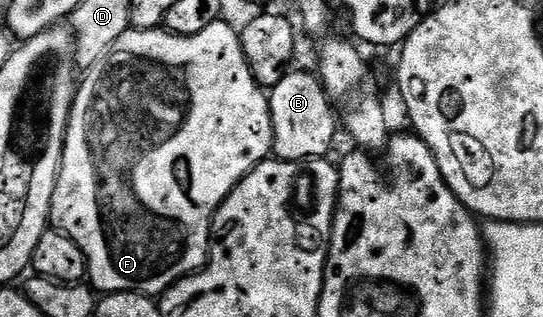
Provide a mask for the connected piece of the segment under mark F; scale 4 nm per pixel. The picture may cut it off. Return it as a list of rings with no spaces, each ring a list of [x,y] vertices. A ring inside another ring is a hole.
[[[224,19],[216,20],[211,26],[207,26],[207,30],[199,30],[199,34],[190,36],[177,36],[168,30],[124,32],[115,42],[115,46],[111,46],[106,56],[88,69],[80,81],[77,97],[73,99],[61,169],[57,175],[55,194],[51,198],[49,219],[56,231],[70,236],[75,246],[83,250],[89,267],[88,283],[98,293],[142,292],[145,296],[157,298],[178,280],[204,269],[209,259],[213,215],[219,210],[227,194],[235,190],[238,182],[253,167],[270,159],[273,150],[273,127],[269,113],[269,97],[255,82],[251,66],[247,66],[240,31],[225,23]]]

